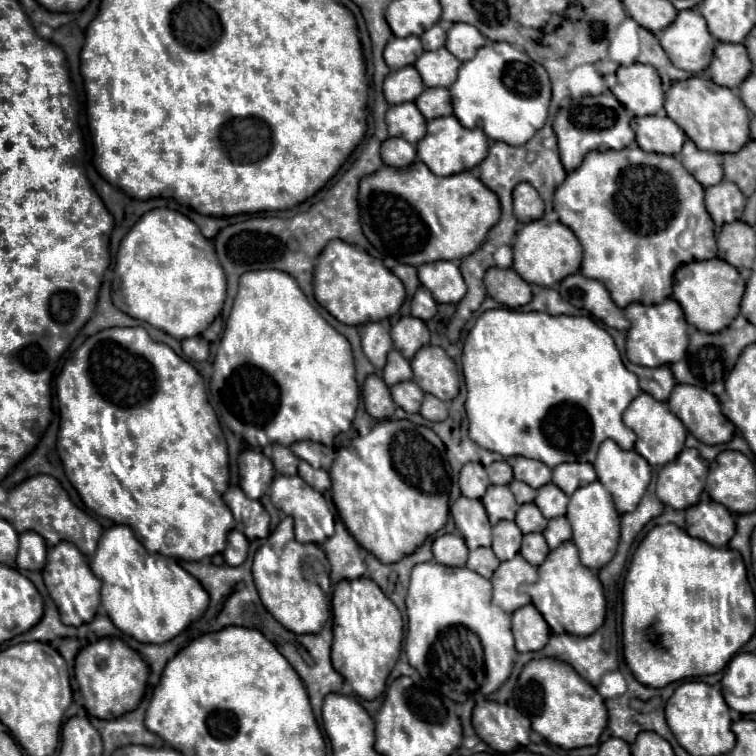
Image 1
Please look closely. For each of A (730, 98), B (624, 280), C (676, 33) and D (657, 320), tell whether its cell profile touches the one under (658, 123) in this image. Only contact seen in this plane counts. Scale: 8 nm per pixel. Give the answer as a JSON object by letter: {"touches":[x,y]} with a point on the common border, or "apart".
{"A":{"touches":[678,125]},"B":{"touches":[655,152]},"C":"apart","D":"apart"}

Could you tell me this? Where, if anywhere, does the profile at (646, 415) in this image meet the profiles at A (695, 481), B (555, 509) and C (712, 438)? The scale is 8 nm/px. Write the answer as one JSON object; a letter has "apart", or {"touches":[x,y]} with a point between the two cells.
{"A":{"touches":[671,460]},"B":"apart","C":{"touches":[677,417]}}

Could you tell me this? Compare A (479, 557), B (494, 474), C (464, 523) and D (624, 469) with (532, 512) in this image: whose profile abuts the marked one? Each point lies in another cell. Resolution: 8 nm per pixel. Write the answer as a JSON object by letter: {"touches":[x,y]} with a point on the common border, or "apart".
{"A":"apart","B":"apart","C":"apart","D":"apart"}

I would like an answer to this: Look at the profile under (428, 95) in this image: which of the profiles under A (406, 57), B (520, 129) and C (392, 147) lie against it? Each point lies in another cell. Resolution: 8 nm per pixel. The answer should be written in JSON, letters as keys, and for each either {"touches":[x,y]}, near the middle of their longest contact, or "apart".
{"A":"apart","B":{"touches":[450,100]},"C":"apart"}

